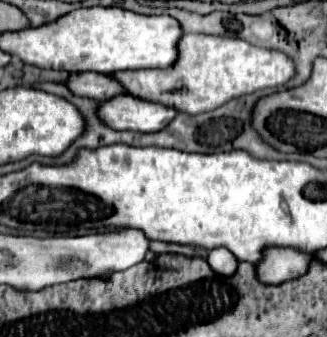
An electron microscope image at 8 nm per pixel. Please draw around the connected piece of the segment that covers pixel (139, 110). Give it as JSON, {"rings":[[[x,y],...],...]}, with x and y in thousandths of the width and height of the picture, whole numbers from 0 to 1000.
{"rings":[[[346,285],[339,297],[303,303],[297,344],[315,368],[346,386],[419,386],[419,392],[486,392],[529,356],[541,332],[529,320],[443,303],[407,285]]]}

